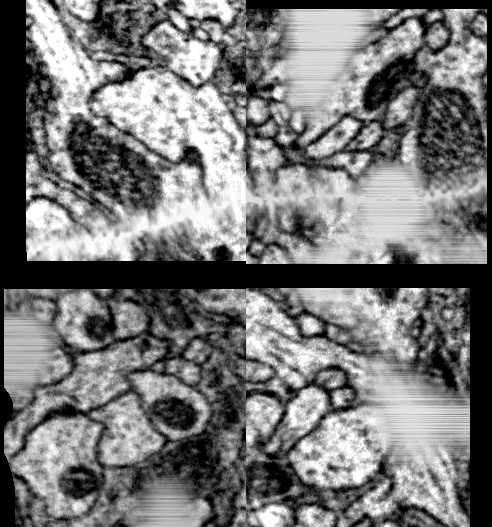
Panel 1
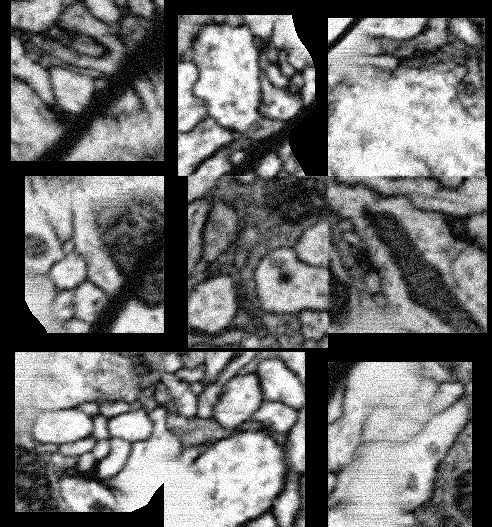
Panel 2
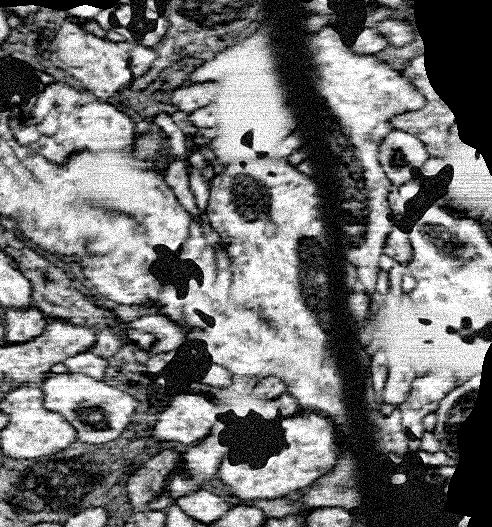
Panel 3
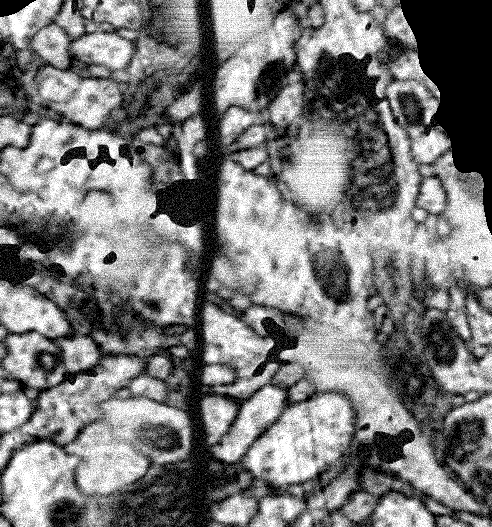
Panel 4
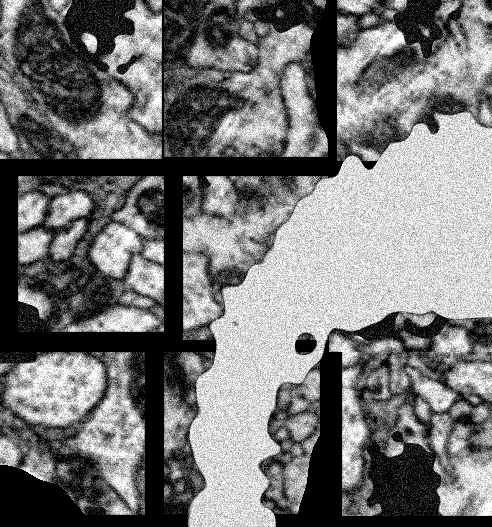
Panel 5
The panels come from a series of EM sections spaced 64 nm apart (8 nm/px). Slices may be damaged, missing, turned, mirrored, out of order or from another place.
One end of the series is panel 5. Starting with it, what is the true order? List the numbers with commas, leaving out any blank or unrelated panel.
5, 1, 4, 3, 2

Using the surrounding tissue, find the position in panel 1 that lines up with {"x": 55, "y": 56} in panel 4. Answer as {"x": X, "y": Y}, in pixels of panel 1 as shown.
{"x": 170, "y": 8}

